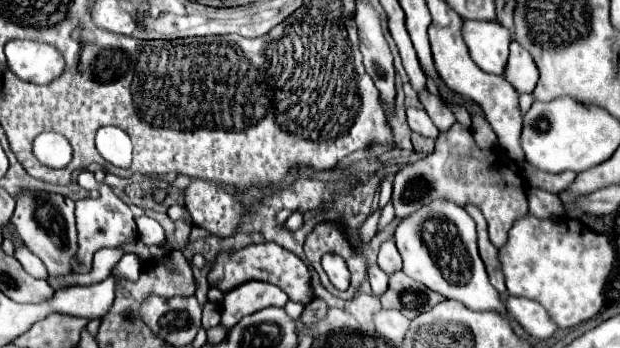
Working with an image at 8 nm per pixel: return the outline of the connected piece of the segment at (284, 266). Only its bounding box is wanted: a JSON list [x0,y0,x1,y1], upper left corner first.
[208,243,313,305]

